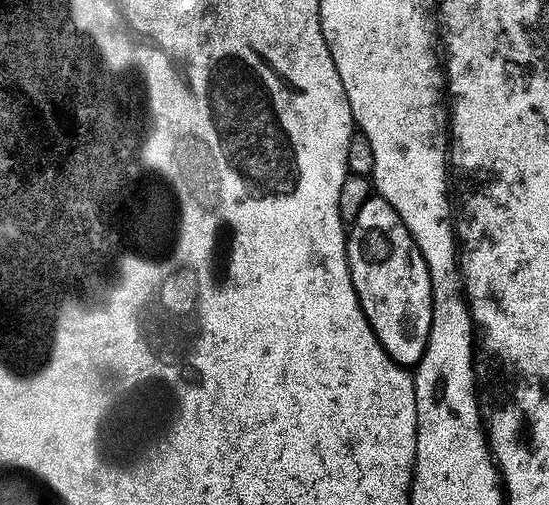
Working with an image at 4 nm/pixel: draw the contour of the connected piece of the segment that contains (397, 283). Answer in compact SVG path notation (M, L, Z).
M380 197L373 198L363 201L354 219L354 228L348 231L346 255L351 259L350 276L364 317L370 322L380 345L401 367L410 369L420 361L432 329L432 285L428 265L424 265L420 249L412 241L396 209Z

